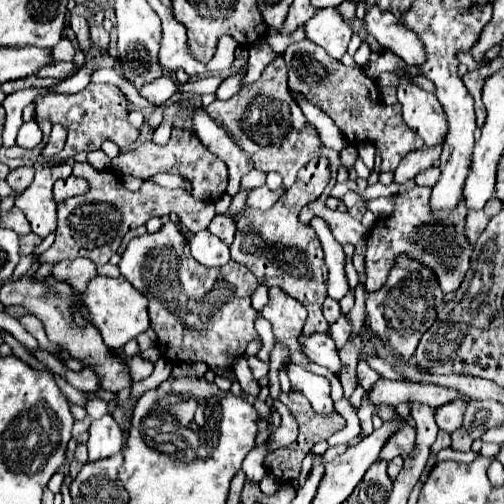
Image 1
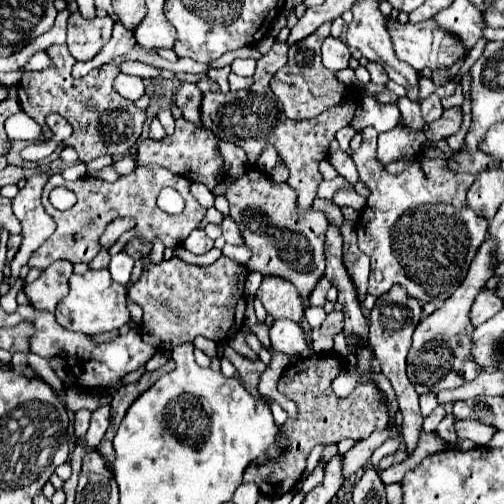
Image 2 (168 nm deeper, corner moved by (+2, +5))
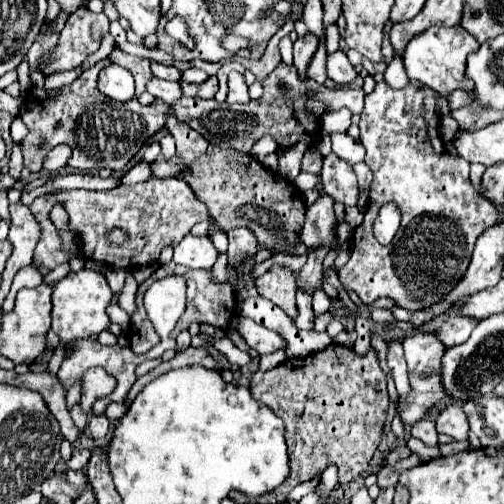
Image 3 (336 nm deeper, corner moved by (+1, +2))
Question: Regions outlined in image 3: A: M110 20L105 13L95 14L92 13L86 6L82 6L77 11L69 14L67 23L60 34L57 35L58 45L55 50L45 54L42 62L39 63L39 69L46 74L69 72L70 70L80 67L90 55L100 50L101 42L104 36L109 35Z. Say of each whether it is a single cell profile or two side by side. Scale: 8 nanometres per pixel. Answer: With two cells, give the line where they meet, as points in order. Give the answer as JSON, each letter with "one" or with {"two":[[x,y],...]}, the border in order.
{"A":"one"}

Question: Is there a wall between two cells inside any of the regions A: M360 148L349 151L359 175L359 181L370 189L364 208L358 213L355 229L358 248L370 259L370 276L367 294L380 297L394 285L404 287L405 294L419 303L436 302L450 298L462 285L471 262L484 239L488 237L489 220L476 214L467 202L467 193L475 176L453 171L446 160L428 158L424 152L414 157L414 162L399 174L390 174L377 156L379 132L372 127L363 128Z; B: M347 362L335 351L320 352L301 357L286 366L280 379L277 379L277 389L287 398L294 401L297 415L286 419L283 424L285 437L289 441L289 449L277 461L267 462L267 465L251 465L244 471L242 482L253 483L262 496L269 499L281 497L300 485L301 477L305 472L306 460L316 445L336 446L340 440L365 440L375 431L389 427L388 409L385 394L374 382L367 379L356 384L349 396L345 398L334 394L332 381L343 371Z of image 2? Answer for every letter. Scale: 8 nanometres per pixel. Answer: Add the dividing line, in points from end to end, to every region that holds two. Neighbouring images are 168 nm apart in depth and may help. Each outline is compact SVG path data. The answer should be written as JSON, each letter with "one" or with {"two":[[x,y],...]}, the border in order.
{"A":"one","B":"one"}

